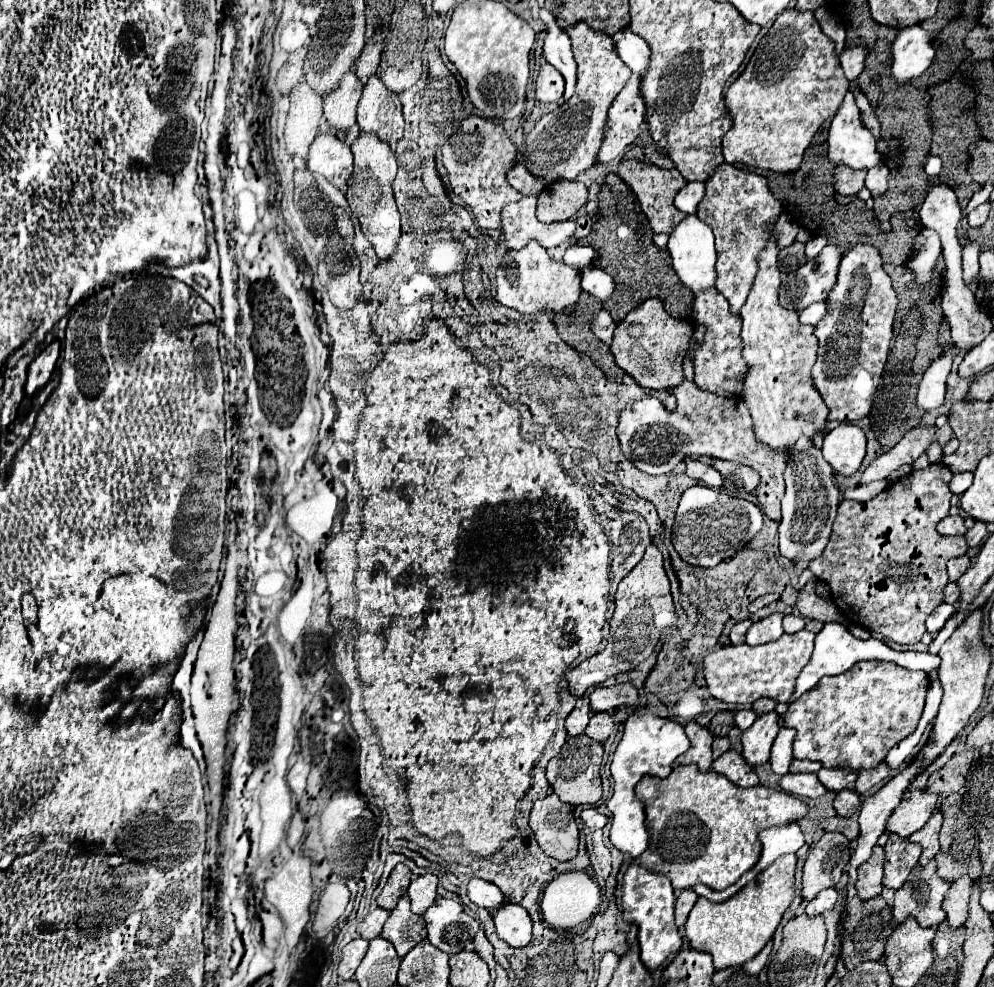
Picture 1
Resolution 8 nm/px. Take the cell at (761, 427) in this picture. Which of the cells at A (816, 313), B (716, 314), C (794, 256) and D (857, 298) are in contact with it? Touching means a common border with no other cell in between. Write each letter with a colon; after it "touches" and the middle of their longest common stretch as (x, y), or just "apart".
A: touches (803, 323)
B: touches (741, 353)
C: touches (776, 262)
D: touches (811, 378)

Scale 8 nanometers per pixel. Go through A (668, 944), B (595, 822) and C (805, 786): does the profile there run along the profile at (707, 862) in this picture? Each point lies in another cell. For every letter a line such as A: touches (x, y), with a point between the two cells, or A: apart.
A: touches (659, 873)
B: apart
C: touches (791, 794)

